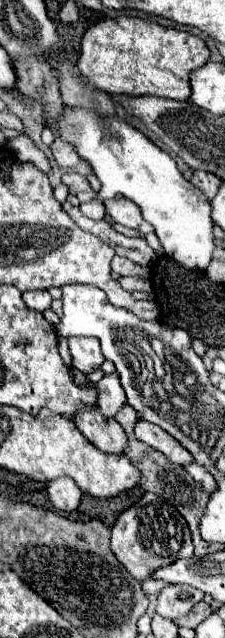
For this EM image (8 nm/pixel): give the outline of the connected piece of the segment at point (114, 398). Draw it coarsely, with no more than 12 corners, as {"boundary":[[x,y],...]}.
{"boundary":[[119,376],[97,382],[97,404],[105,418],[127,404]]}

